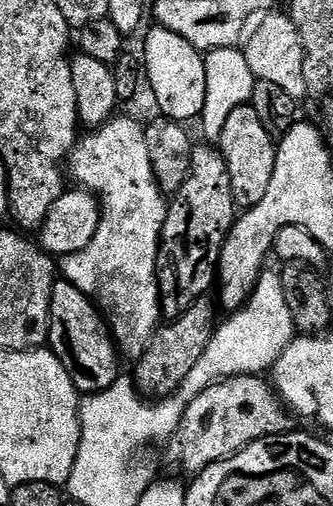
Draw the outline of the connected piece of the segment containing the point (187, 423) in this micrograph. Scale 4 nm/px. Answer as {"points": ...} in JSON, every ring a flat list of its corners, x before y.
{"points":[[265,376,223,377,188,403,173,445,183,471,197,475,212,463,236,455,253,441,291,432,290,421,291,414]]}

